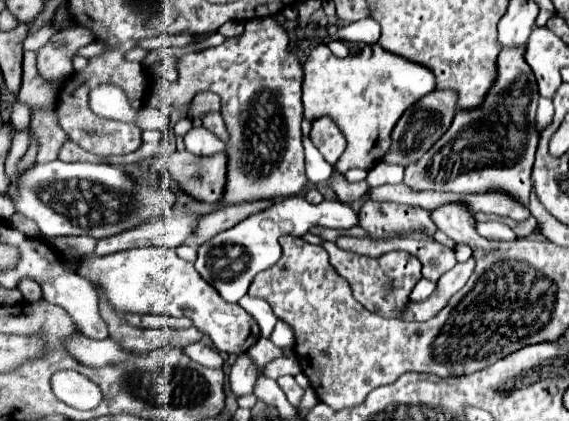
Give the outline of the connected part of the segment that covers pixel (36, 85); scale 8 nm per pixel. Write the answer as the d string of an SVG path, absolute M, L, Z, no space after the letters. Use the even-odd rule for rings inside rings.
M25 51L23 57L23 85L17 95L21 103L25 103L31 111L37 109L51 109L55 105L57 89L47 83L37 71L37 53Z

